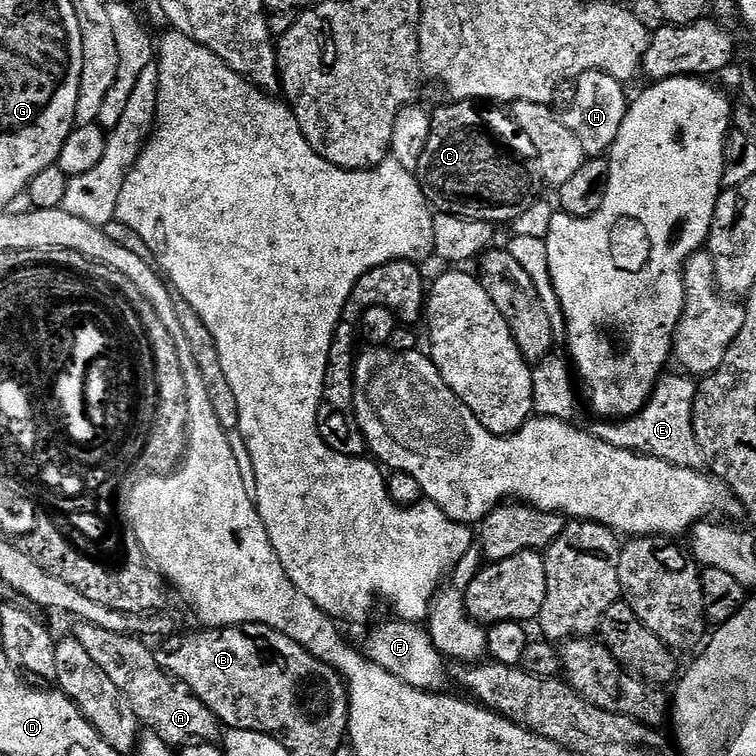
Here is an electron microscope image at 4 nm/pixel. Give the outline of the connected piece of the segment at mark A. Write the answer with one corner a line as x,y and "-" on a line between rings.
85,620
75,626
75,638
82,642
86,654
90,654
90,658
102,666
102,674
106,674
106,678
118,686
141,725
155,732
158,738
162,738
162,742
180,750
187,745
215,741
221,735
222,725
216,715
190,690
188,684
183,684
165,672
157,653
153,649
151,652
143,644
143,639
114,630
102,630
102,626
94,626

